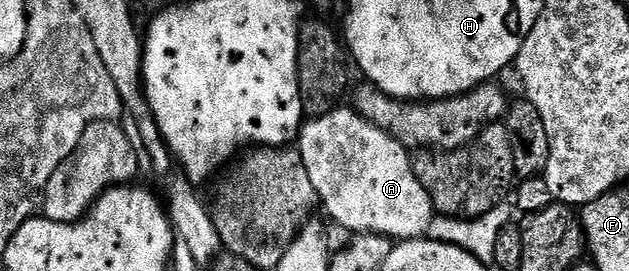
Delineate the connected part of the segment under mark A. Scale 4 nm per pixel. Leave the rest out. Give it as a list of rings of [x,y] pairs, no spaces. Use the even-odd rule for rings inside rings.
[[[345,108],[332,109],[301,126],[299,148],[303,167],[311,175],[320,208],[325,208],[335,224],[350,229],[353,235],[424,238],[435,210],[415,175],[410,150],[372,125],[356,108]]]

